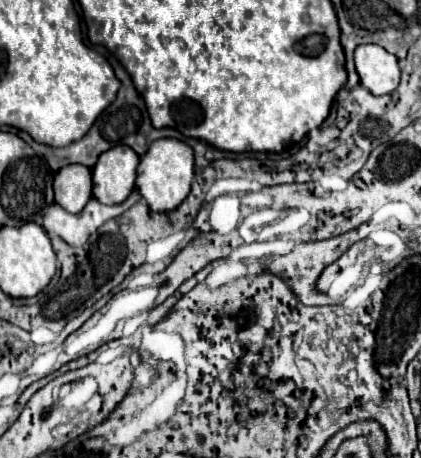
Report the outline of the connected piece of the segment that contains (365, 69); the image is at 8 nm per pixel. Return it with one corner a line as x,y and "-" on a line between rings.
362,44
356,48
354,60
362,86
366,86
376,96
390,94
394,92
394,88
398,88
400,82
398,58
386,52
382,46

